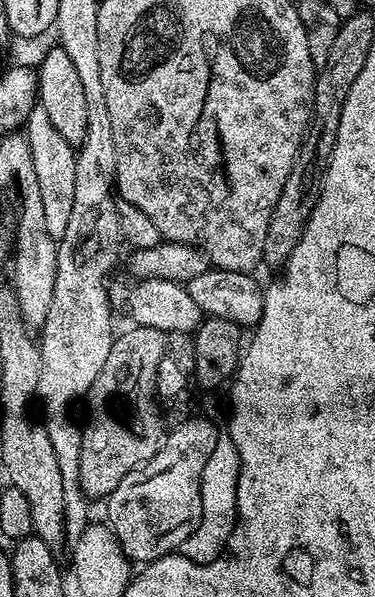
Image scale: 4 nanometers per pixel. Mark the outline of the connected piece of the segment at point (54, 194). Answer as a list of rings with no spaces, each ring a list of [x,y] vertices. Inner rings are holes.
[[[37,106],[30,113],[26,124],[26,138],[34,161],[34,174],[38,176],[38,189],[42,192],[42,206],[46,217],[46,229],[50,237],[59,240],[66,230],[70,219],[71,205],[74,203],[74,175],[77,152],[54,124],[50,121],[46,109]]]

